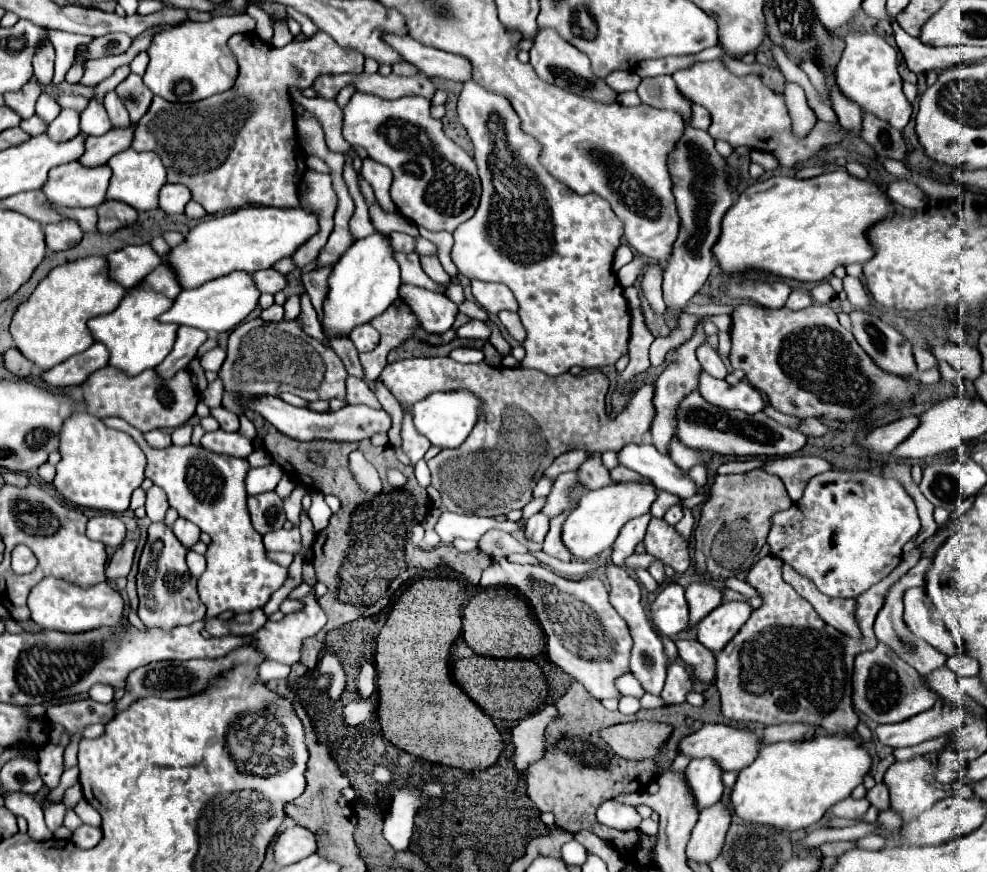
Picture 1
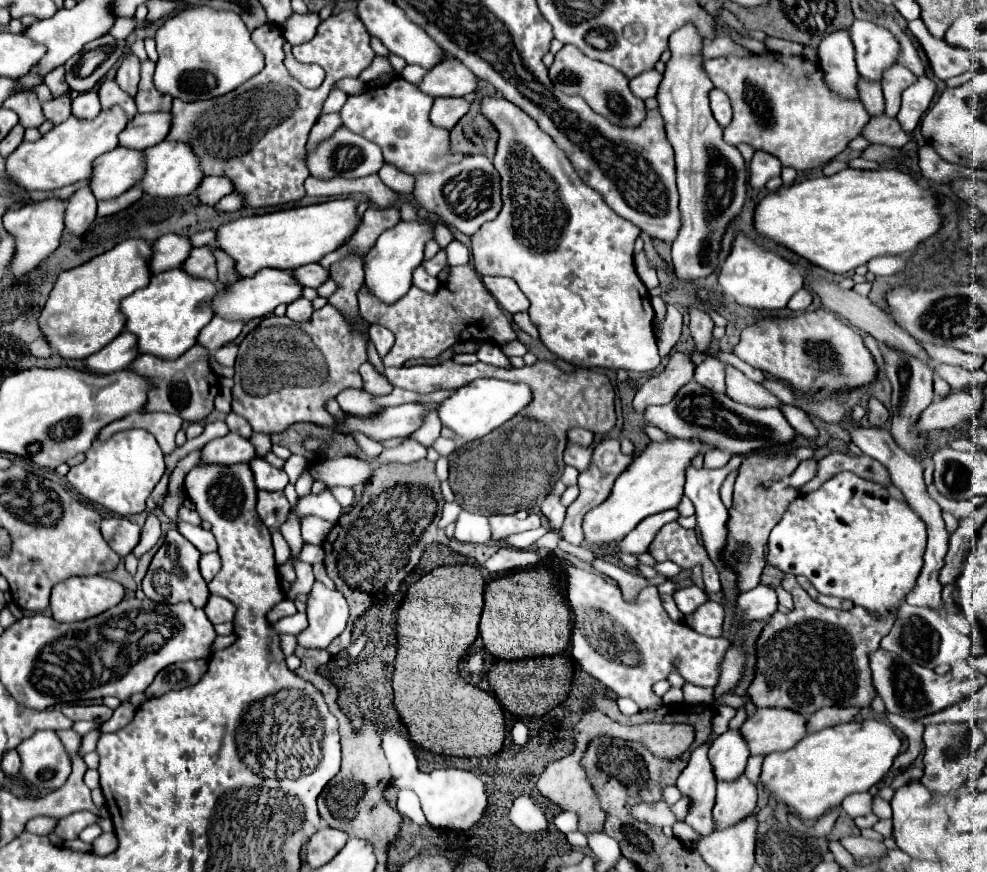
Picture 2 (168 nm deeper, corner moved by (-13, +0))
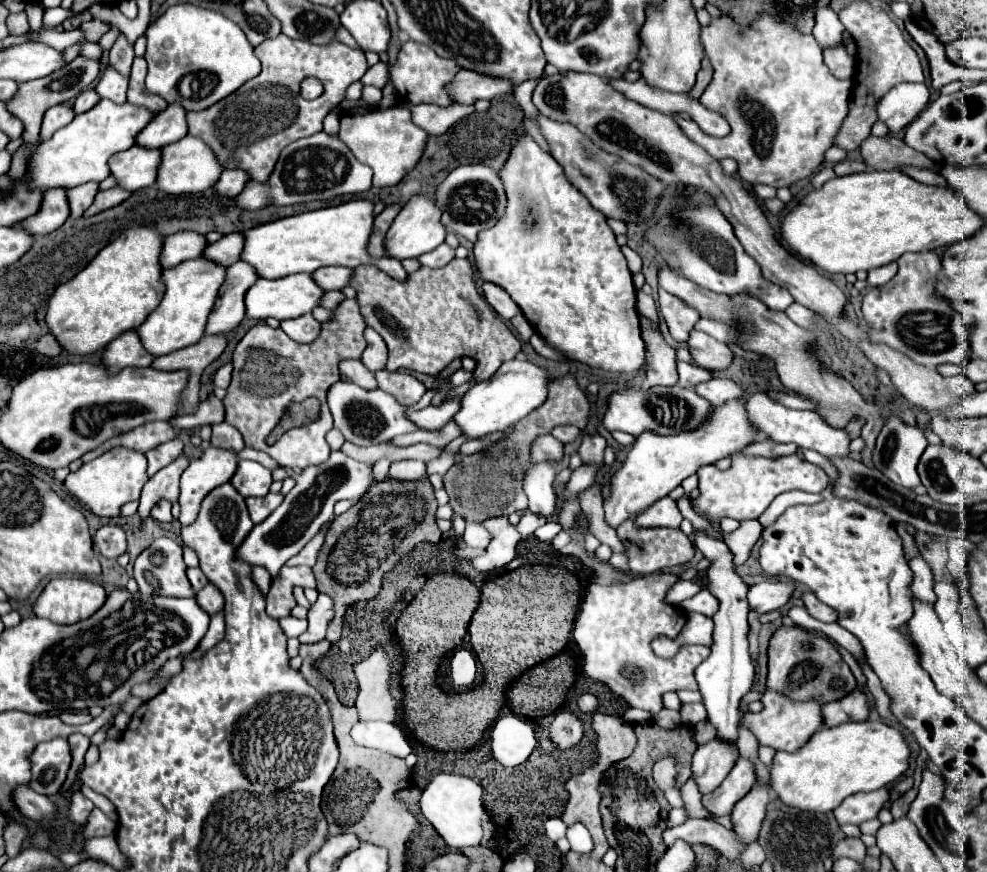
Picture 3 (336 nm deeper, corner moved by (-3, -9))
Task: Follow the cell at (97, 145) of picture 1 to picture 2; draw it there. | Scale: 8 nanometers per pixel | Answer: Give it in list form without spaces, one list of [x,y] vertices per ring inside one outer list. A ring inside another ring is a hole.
[[[152,112],[152,114],[136,114],[132,122],[120,132],[122,146],[134,146],[134,150],[146,150],[158,142],[162,142],[172,124],[170,112]]]

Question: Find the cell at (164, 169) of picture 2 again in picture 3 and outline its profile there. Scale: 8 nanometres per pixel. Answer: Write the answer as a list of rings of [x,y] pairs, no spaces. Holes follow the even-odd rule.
[[[186,135],[184,139],[170,143],[160,149],[162,159],[158,165],[158,175],[156,175],[156,187],[162,189],[168,195],[184,195],[184,193],[200,193],[202,189],[210,189],[214,181],[218,181],[222,167],[218,165],[214,153],[202,139]]]

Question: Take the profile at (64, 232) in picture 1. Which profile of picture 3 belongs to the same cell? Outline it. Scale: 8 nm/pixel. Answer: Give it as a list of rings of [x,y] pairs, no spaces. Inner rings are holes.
[[[86,183],[86,185],[78,185],[74,189],[68,189],[66,197],[70,203],[70,217],[80,219],[84,215],[84,211],[92,205],[96,193],[98,193],[98,183]]]

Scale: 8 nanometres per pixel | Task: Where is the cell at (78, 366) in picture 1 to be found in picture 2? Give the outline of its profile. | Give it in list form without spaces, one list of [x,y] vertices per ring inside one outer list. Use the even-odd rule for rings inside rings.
[[[124,330],[100,352],[88,356],[86,368],[96,374],[112,374],[112,372],[130,368],[132,360],[138,354],[140,352],[136,348],[136,336],[132,336],[132,332],[128,332],[128,330]]]

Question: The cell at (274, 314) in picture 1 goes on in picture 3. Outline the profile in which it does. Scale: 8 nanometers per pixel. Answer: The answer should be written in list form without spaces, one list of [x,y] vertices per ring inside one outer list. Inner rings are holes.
[[[306,313],[306,315],[302,315],[302,317],[282,321],[280,327],[282,327],[294,341],[298,341],[298,343],[310,343],[310,341],[314,341],[314,337],[318,335],[320,323],[312,317],[312,313]]]

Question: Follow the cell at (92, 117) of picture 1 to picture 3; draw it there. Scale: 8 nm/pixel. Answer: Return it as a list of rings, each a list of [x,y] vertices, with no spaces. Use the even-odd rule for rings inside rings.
[[[110,67],[102,73],[98,85],[94,87],[100,99],[110,99],[116,105],[126,103],[126,89],[128,89],[128,79]]]

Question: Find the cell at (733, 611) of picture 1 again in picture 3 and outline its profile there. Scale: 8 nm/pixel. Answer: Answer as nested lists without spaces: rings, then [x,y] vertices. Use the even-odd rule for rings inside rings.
[[[764,581],[758,585],[752,585],[748,589],[748,607],[756,613],[768,613],[774,611],[790,599],[792,585],[788,583],[778,583],[778,581]]]

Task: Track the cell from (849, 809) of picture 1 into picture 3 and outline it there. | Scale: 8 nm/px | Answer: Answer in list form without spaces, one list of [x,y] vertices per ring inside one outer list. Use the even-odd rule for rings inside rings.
[[[888,789],[850,795],[850,797],[846,797],[846,801],[842,801],[834,809],[834,817],[840,825],[846,825],[846,823],[860,825],[862,821],[874,819],[886,799],[888,799]]]

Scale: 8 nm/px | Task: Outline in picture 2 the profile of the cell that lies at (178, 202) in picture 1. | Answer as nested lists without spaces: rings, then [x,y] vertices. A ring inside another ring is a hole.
[[[206,176],[198,188],[198,198],[204,204],[216,204],[220,198],[224,198],[226,194],[230,194],[232,188],[232,180],[228,180],[228,176]]]

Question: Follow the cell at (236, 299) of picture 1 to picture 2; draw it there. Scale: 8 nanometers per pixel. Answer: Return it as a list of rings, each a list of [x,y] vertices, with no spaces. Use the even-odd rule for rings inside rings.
[[[264,268],[252,278],[242,278],[236,284],[228,288],[220,288],[216,298],[212,300],[212,310],[218,316],[224,316],[228,320],[242,320],[248,322],[252,318],[262,318],[274,312],[280,304],[292,304],[294,300],[302,298],[302,286],[296,284],[296,278],[292,276],[292,270],[272,270]]]

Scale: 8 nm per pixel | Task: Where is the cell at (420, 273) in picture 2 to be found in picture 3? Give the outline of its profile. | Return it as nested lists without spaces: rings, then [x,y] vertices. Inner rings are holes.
[[[364,199],[340,203],[336,207],[324,207],[318,211],[306,211],[300,215],[284,217],[278,221],[270,221],[266,225],[252,227],[244,231],[244,249],[240,259],[254,267],[258,277],[278,279],[294,273],[314,273],[314,269],[326,265],[342,265],[342,267],[358,267],[358,265],[376,265],[384,273],[388,273],[396,281],[406,281],[408,273],[400,261],[382,257],[370,259],[366,253],[368,235],[372,229],[374,205]]]

